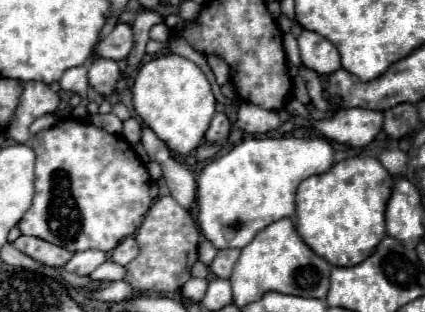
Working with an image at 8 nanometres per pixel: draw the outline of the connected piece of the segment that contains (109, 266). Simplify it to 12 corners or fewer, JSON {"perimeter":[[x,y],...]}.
{"perimeter":[[104,261],[90,273],[92,281],[118,281],[126,275],[122,265]]}

